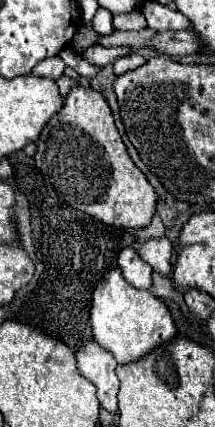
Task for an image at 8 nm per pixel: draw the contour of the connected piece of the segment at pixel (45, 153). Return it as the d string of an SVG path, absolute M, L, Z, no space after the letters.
M83 85L69 91L63 109L45 123L33 159L67 205L111 227L147 227L151 223L157 193L131 161L111 109L99 91Z

